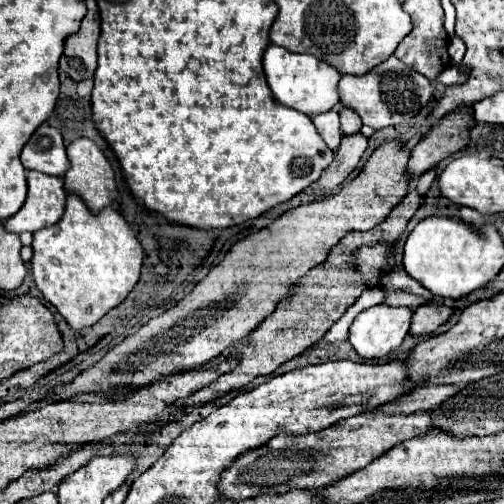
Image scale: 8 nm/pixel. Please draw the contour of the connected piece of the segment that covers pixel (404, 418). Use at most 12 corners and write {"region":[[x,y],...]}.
{"region":[[374,410],[276,436],[224,470],[230,500],[324,488],[432,430]]}

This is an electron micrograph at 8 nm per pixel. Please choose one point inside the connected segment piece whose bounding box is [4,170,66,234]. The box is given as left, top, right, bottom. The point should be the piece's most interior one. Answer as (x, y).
(44, 206)

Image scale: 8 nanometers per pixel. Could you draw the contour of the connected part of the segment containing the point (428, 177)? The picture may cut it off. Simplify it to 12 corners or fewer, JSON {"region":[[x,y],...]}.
{"region":[[428,170],[414,182],[420,196],[430,188],[436,170]]}

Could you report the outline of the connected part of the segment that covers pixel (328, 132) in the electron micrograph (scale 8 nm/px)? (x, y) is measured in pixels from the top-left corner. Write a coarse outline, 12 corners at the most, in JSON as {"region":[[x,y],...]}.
{"region":[[338,110],[312,118],[330,150],[342,140]]}

